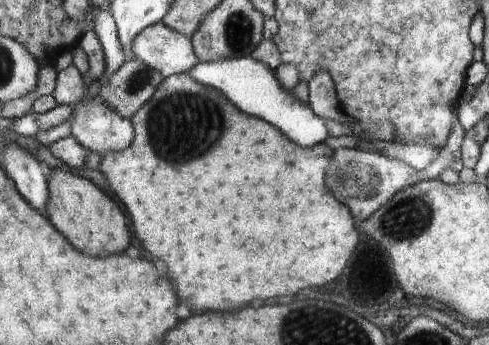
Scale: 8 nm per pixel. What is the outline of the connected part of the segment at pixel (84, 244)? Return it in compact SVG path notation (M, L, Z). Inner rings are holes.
M54 169L50 178L50 218L78 248L94 256L108 256L114 252L124 252L130 246L130 226L122 208L106 196L94 182L76 176L68 170Z

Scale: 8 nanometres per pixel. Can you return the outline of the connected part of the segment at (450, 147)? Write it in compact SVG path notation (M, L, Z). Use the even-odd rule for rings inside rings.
M454 116L445 153L439 155L430 166L421 171L396 158L386 158L374 152L339 147L334 149L330 168L326 168L326 188L330 188L330 192L334 192L334 196L338 196L338 200L342 200L342 204L346 204L350 212L354 212L354 218L358 222L366 220L402 189L412 187L413 184L424 180L437 179L446 168L450 168L454 160L460 160L464 135L465 131L461 127L458 116Z

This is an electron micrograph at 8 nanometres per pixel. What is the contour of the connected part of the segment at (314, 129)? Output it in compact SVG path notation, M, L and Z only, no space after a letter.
M250 57L232 58L213 63L202 61L189 73L198 82L222 90L238 106L240 112L269 122L302 148L322 144L330 136L324 119L312 112L310 104L302 104L294 96L294 92L286 92L280 86L281 80L277 71L264 66L262 62L256 62Z

